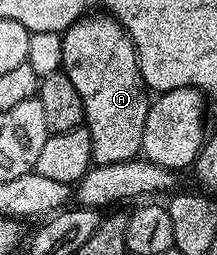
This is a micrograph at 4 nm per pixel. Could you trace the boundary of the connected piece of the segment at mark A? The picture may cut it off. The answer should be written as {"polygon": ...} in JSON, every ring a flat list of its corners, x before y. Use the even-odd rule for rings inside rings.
{"polygon":[[84,16,62,33,61,70,77,88,77,96,81,96,91,137,91,160,96,166,121,164,121,160,140,157,149,105,149,91,135,60,135,45,116,18,102,17]]}

